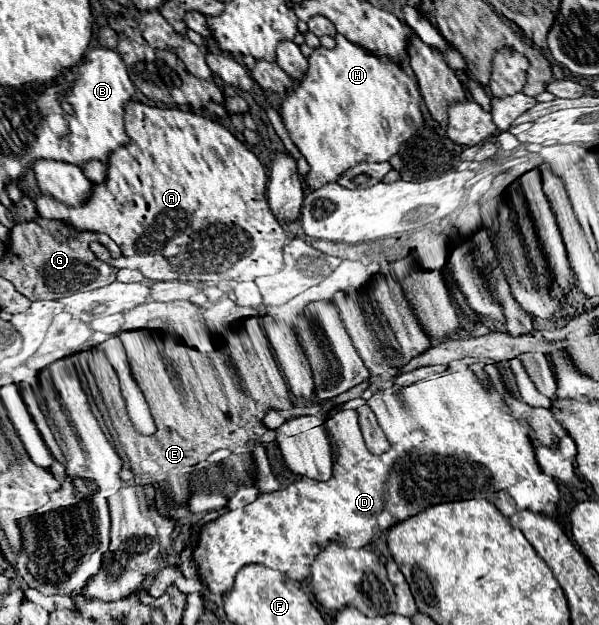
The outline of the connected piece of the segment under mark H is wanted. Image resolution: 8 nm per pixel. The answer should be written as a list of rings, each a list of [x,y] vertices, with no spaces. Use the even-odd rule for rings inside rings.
[[[343,34],[335,36],[337,46],[333,50],[315,48],[309,56],[309,70],[303,82],[289,94],[281,106],[283,124],[299,148],[299,152],[309,162],[311,170],[307,174],[307,186],[317,190],[323,184],[337,182],[339,176],[353,168],[359,162],[385,162],[395,152],[399,152],[401,144],[409,140],[421,126],[423,114],[419,102],[409,96],[407,82],[401,68],[393,70],[393,64],[385,56],[377,56],[367,52],[359,44],[351,44]]]

